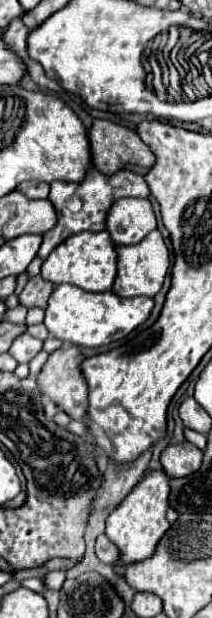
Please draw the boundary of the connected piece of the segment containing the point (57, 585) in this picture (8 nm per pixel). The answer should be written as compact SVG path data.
M49 572L49 574L45 574L45 578L43 578L47 590L61 590L63 580L65 580L65 572Z

